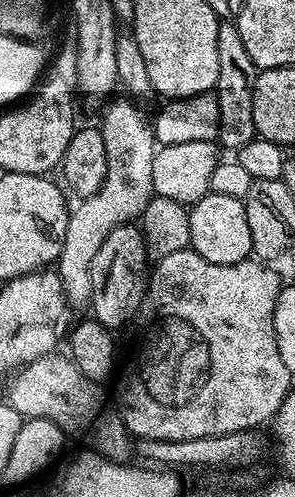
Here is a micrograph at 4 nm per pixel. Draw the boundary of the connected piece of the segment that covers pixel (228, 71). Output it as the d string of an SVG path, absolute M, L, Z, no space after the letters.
M220 24L217 31L217 83L213 92L217 99L217 111L221 111L217 141L224 150L238 151L257 136L253 123L253 87L256 72L253 59L249 59L249 51L245 51L245 42L241 40L238 24Z

